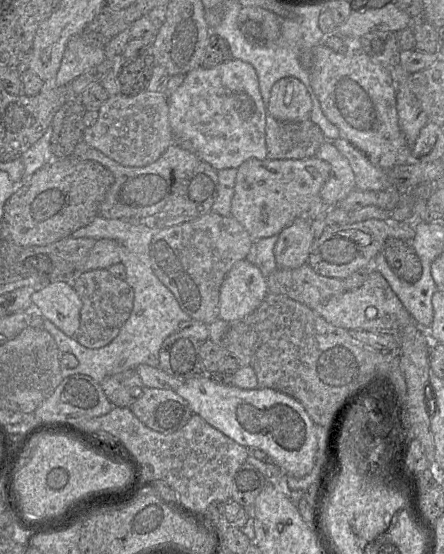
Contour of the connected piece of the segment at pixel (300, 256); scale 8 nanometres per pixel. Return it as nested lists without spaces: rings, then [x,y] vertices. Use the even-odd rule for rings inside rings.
[[[306,216],[296,218],[278,236],[274,255],[279,268],[294,269],[307,263],[315,237]]]

